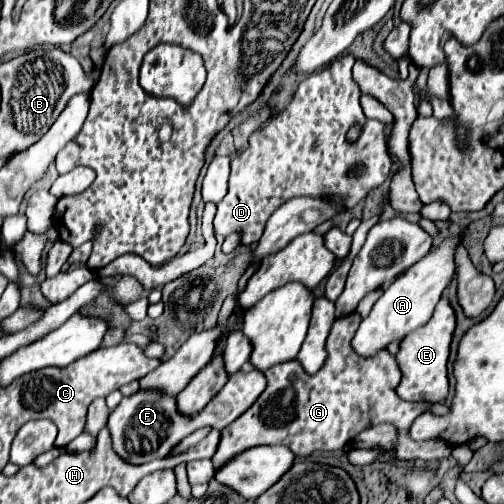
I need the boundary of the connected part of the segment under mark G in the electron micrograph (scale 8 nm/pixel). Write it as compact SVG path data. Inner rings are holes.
M353 311L345 319L337 319L333 323L331 335L327 339L327 353L329 355L327 355L327 361L317 375L305 375L297 361L279 363L279 365L273 365L265 371L267 387L259 395L257 403L253 403L253 407L249 407L249 411L245 411L245 415L241 415L241 419L235 419L229 427L225 427L225 431L221 431L217 451L211 457L215 471L219 471L223 465L227 465L239 453L243 453L251 447L257 447L257 445L285 445L299 457L309 457L313 451L337 451L337 449L343 449L353 439L353 435L357 435L365 427L377 425L377 423L393 423L397 427L401 439L399 439L395 455L399 459L405 459L405 461L415 461L415 459L439 461L439 459L445 459L451 455L451 447L447 443L437 441L437 439L425 441L425 443L413 443L413 439L409 439L409 427L411 427L413 419L417 415L421 415L429 407L429 403L409 403L409 401L403 401L397 397L395 389L397 389L397 383L401 379L401 371L397 367L395 357L387 349L381 349L373 357L361 357L353 351L351 339L353 339L359 323L361 323L361 315L357 311Z

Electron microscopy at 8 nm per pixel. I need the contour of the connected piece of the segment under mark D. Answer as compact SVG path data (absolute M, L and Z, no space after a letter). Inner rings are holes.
M343 55L335 59L329 69L303 79L293 101L265 127L255 131L249 139L249 147L231 159L229 193L217 205L213 219L217 235L227 237L239 233L239 243L249 247L261 239L271 213L291 197L343 195L347 197L347 205L355 207L373 187L379 187L389 177L393 161L385 147L385 125L381 121L365 121L359 141L345 141L347 129L355 125L355 121L363 121L363 113L359 105L359 85L351 77L351 67L341 63L355 63L355 57ZM327 107L331 107L331 115L317 117ZM357 167L361 167L361 173L351 177L351 171Z

